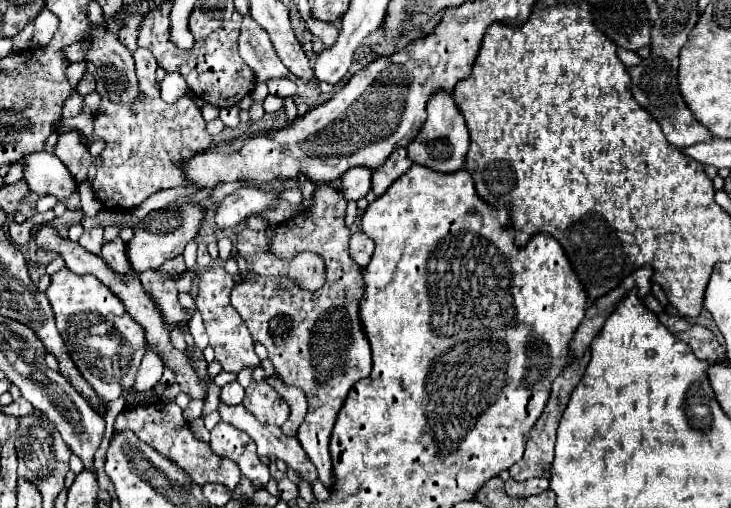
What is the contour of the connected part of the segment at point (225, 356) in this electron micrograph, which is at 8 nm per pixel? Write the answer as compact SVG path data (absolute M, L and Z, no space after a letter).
M220 265L210 267L208 271L200 273L200 291L198 291L198 297L196 297L196 307L202 315L206 333L210 337L210 345L216 351L216 361L222 365L224 371L240 373L244 367L258 367L260 359L254 353L252 335L250 335L246 323L236 313L236 309L230 305L232 287L234 287L232 277Z

